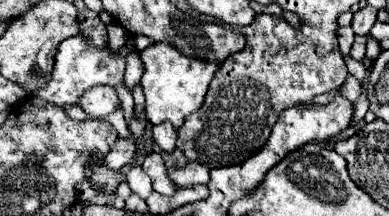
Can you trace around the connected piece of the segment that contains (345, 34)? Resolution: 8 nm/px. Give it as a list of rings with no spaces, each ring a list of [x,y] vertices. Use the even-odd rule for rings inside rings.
[[[340,27],[340,29],[338,29],[338,43],[340,43],[340,51],[342,51],[344,57],[350,53],[352,41],[354,41],[354,31],[352,31],[352,27]]]

